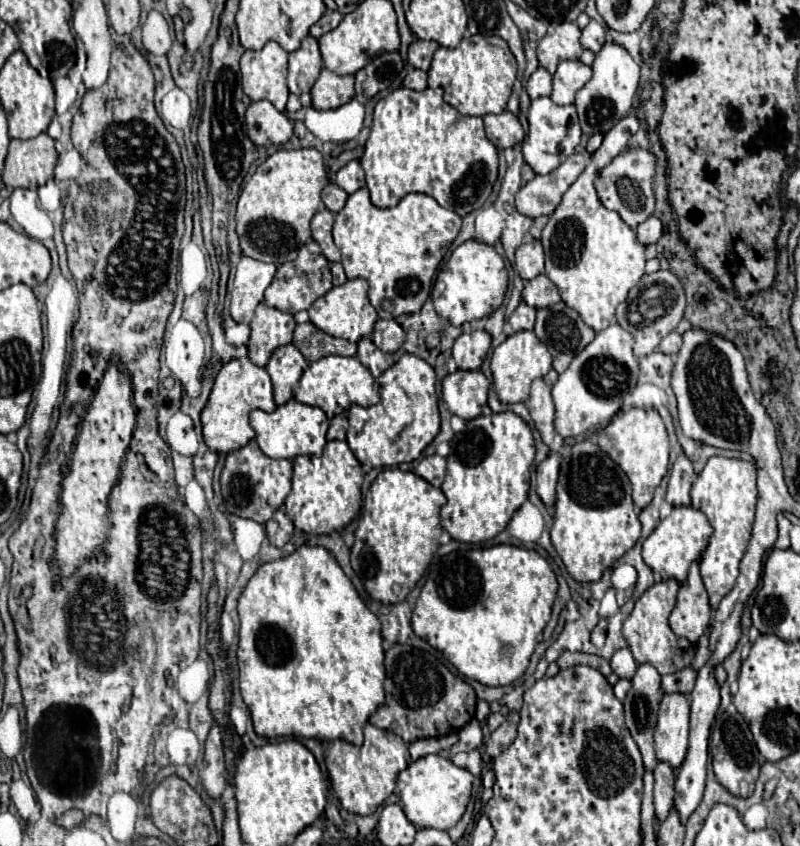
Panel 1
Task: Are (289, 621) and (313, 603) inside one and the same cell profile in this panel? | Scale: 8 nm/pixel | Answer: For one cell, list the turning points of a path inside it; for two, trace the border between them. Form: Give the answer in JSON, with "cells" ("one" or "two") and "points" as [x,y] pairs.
{"cells":"one","points":[[301,612]]}

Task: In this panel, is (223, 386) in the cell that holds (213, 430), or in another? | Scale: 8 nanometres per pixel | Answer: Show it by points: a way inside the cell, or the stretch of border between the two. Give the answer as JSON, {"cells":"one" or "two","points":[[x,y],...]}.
{"cells":"one","points":[[214,409]]}

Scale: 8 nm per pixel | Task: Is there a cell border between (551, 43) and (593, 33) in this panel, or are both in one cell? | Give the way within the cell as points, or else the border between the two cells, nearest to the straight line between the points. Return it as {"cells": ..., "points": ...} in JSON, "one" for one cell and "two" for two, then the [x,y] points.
{"cells":"two","points":[[581,29],[580,44],[585,49]]}

